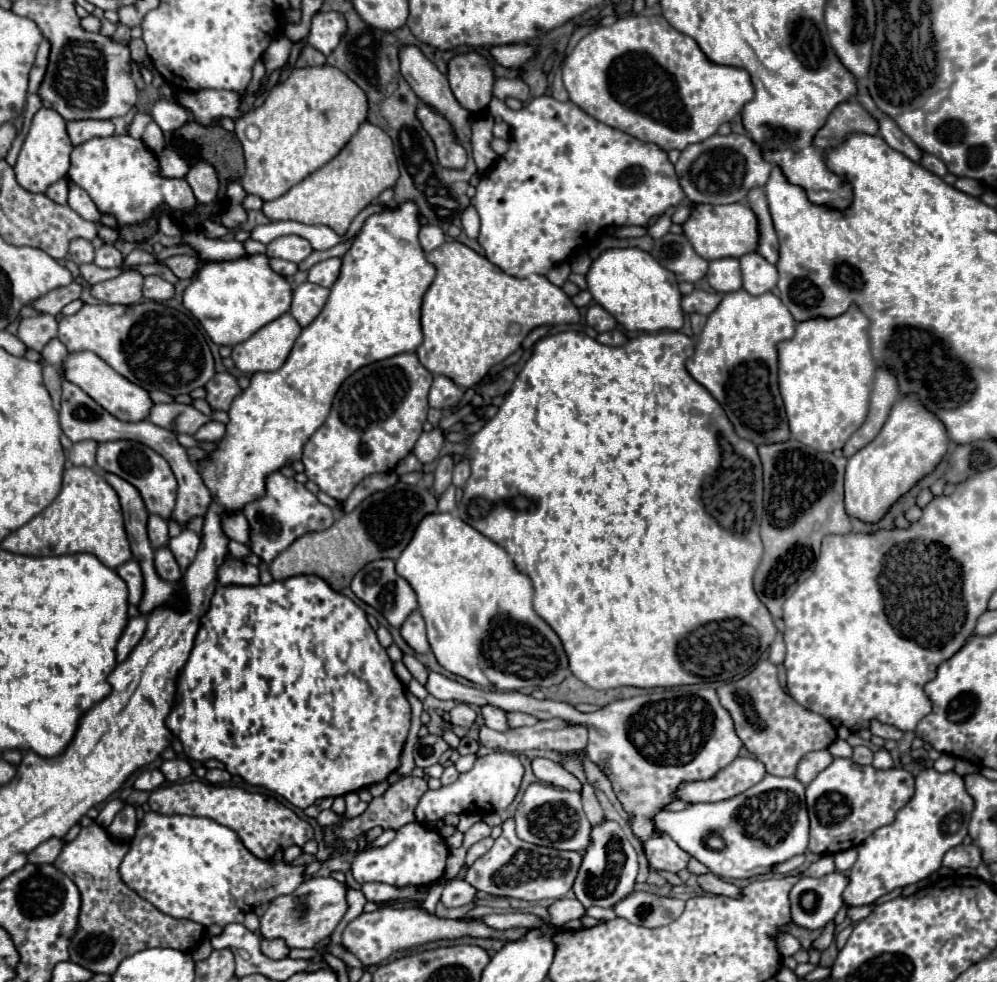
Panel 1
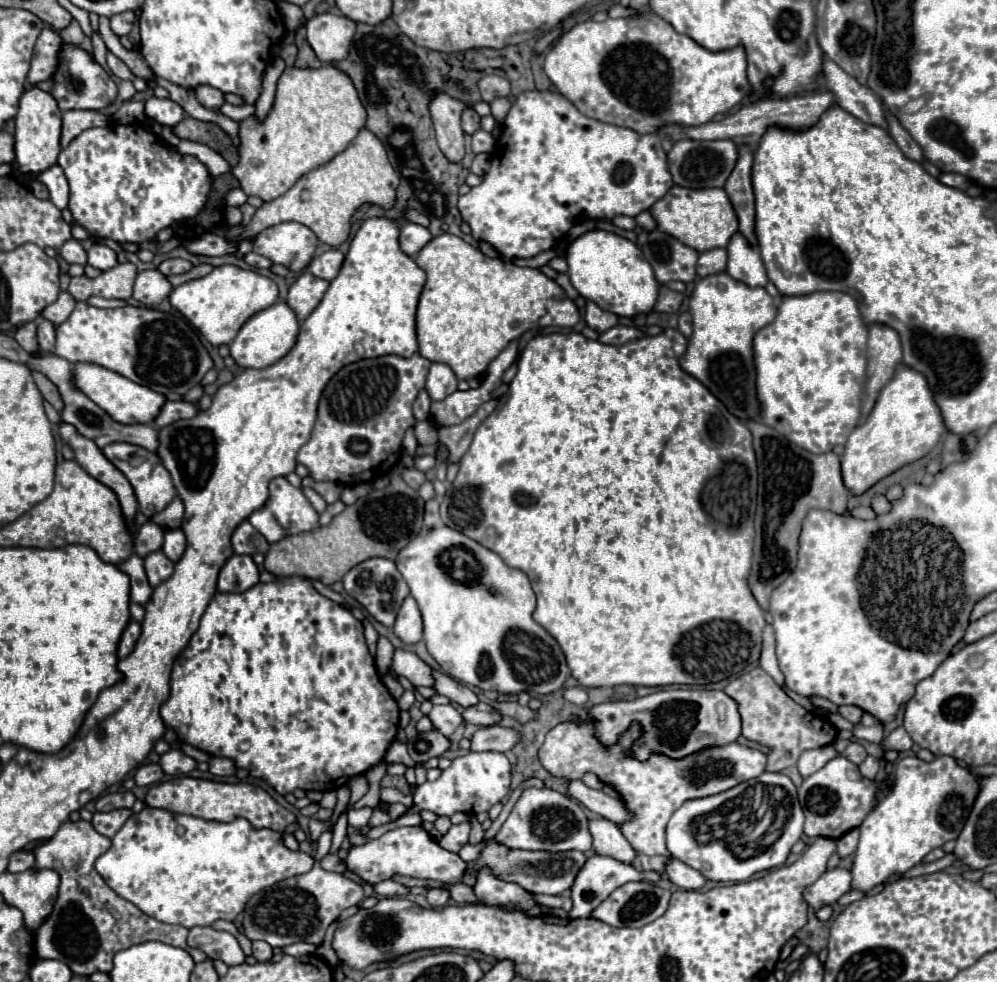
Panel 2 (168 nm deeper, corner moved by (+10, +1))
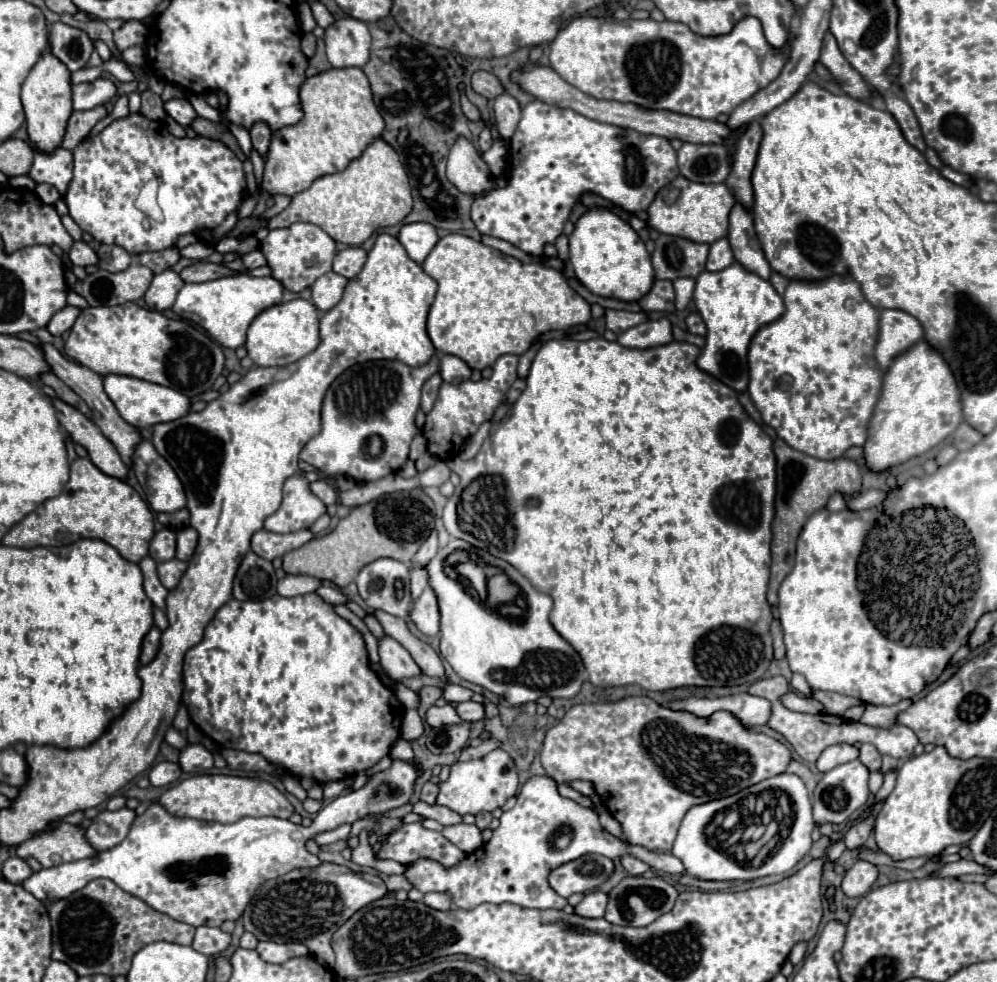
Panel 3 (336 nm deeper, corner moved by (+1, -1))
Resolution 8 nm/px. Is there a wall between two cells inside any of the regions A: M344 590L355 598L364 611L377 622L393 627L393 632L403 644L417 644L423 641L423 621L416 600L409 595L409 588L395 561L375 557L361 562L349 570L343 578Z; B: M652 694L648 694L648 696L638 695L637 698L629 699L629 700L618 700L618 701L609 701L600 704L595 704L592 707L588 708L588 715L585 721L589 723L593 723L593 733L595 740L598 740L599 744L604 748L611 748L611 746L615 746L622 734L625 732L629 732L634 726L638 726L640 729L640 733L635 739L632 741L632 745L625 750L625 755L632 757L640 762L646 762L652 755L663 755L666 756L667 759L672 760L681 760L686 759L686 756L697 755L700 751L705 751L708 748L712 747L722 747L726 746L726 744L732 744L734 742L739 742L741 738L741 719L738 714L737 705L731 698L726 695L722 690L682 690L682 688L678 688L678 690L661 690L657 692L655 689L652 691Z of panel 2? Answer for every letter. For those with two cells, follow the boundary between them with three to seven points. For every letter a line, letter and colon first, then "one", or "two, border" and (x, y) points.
A: two, border (408, 594), (397, 611), (393, 626)
B: one

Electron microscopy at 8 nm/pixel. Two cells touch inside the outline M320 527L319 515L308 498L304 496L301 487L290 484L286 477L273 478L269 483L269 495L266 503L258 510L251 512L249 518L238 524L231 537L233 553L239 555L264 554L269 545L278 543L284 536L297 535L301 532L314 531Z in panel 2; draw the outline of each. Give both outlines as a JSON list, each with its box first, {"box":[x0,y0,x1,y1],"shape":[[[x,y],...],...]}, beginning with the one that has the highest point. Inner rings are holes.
[{"box":[247,476,320,545],"shape":[[[282,476],[273,478],[270,481],[266,503],[258,510],[251,512],[247,520],[266,538],[269,545],[278,543],[284,536],[314,531],[315,528],[320,527],[318,512],[314,510],[308,498],[304,496],[301,487],[294,487],[286,480],[286,477]]]},{"box":[231,520,269,557],"shape":[[[244,520],[234,529],[231,544],[233,553],[250,557],[258,553],[265,555],[265,552],[269,549],[266,538],[248,520]]]}]

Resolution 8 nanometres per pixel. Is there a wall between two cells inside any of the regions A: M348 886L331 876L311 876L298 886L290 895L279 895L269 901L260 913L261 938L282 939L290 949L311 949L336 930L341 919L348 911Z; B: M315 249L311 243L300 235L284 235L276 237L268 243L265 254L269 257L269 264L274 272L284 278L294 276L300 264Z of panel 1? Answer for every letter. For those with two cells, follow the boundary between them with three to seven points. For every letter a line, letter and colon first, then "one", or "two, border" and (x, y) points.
A: one
B: two, border (269, 258), (283, 258), (297, 264)

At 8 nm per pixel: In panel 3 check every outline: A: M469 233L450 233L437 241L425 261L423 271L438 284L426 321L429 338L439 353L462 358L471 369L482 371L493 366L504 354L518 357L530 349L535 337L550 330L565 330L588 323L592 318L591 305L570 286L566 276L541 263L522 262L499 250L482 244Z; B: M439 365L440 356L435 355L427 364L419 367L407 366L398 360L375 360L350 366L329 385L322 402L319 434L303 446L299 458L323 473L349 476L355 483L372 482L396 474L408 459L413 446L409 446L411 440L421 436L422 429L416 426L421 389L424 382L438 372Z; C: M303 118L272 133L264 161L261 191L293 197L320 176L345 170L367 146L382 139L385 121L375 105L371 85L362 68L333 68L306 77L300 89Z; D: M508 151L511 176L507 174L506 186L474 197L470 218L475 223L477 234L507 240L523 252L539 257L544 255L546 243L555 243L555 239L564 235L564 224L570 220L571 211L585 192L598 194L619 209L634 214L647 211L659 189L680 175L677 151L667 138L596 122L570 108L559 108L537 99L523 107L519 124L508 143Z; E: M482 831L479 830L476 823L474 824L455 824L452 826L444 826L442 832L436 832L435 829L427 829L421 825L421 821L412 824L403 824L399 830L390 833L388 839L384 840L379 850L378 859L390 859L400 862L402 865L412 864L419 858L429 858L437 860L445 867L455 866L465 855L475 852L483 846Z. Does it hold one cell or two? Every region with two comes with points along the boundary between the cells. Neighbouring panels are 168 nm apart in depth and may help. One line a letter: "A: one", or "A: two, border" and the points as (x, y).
A: one
B: one
C: one
D: one
E: two, border (442, 832), (453, 842), (465, 854)

